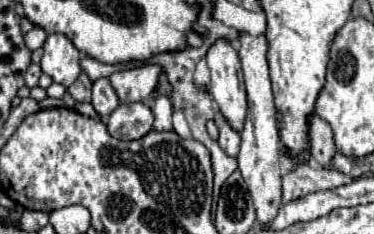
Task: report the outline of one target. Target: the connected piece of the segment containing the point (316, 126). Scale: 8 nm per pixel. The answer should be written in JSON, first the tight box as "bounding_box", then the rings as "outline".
{"bounding_box":[308,114,336,168],"outline":[[[318,114],[308,116],[308,146],[310,146],[312,158],[320,166],[328,168],[332,156],[336,154],[336,146],[332,138],[332,128]]]}

